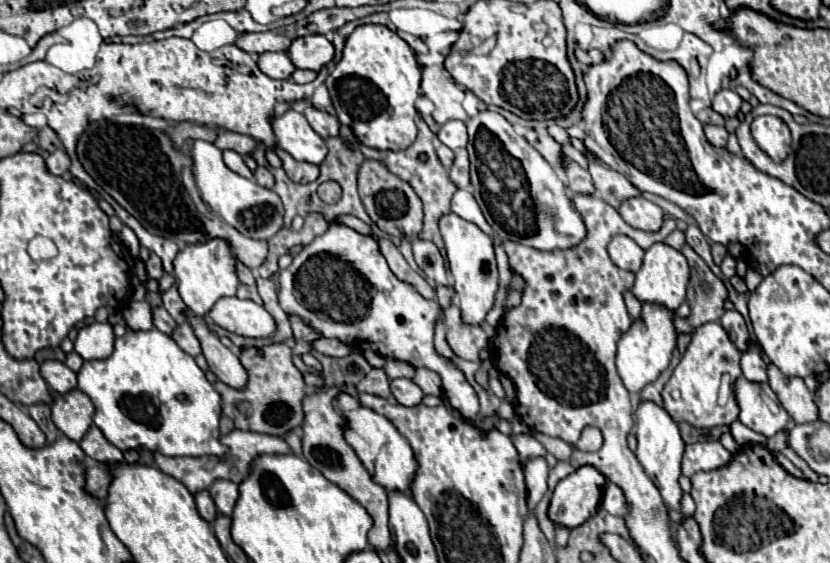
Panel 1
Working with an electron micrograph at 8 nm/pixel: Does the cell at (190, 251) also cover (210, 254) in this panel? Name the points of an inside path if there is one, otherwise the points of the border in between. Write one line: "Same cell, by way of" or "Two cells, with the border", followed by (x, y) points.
Same cell, by way of (200, 254)

